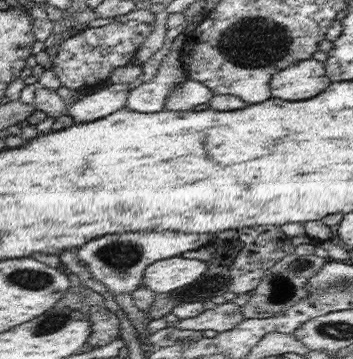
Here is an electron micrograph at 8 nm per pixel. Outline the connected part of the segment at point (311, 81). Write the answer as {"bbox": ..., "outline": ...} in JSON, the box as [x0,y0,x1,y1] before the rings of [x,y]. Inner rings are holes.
{"bbox":[271,59,330,100],"outline":[[[315,59],[301,60],[272,76],[271,96],[282,100],[306,100],[330,86],[325,63]]]}

